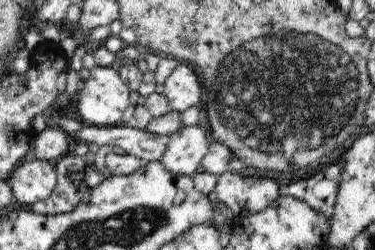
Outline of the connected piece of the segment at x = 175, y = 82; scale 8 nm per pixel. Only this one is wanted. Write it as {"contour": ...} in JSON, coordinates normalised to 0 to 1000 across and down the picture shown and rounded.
{"contour":[[[477,244],[467,280],[445,304],[432,372],[448,392],[453,424],[477,448],[539,428],[544,400],[525,280],[485,244]]]}

